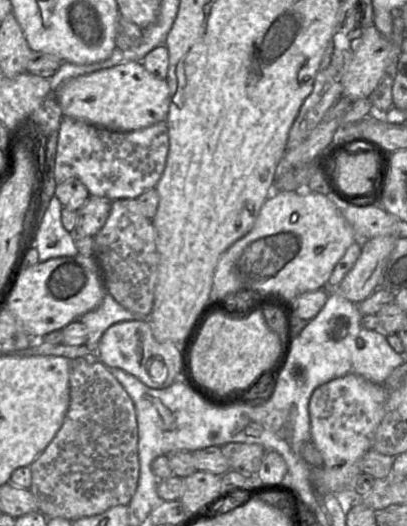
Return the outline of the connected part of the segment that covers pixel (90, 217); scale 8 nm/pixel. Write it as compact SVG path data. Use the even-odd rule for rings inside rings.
M90 196L76 212L75 234L77 237L94 237L104 226L111 209L111 200Z

